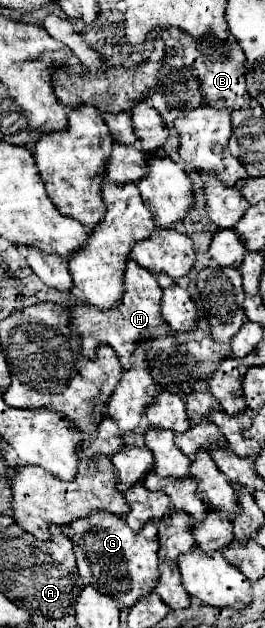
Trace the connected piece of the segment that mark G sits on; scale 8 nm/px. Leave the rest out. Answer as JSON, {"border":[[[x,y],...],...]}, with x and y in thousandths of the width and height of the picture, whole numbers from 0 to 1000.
{"border":[[[358,815],[336,825],[291,828],[260,841],[275,844],[291,904],[321,930],[426,952],[464,968],[509,965],[532,952],[585,939],[600,908],[600,863],[585,831],[555,831],[532,847],[502,847],[457,822]]]}

